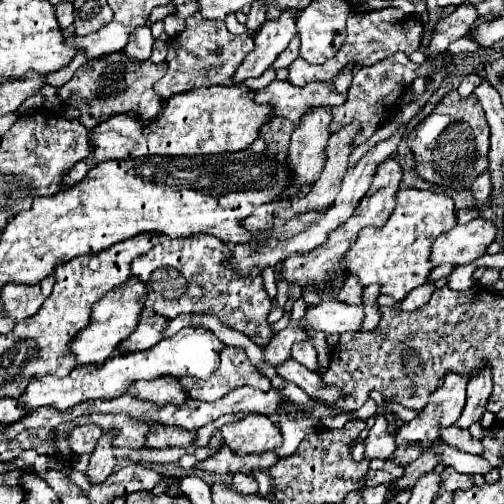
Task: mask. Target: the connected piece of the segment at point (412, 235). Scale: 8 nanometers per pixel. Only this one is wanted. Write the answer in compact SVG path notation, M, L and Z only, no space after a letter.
M399 189L397 207L383 227L365 227L345 257L349 273L357 275L361 285L381 285L383 295L403 301L409 291L423 285L433 269L429 259L433 241L457 225L453 199L449 195L421 189Z

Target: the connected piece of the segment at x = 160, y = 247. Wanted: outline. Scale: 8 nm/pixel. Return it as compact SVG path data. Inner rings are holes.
M161 237L151 251L131 263L131 272L147 285L149 291L145 307L155 313L167 319L175 319L181 313L209 313L229 327L245 333L263 349L273 337L267 323L271 301L263 287L263 275L259 269L253 269L251 277L237 277L237 273L225 271L225 265L221 265L225 249L225 243L215 237ZM219 269L225 273L219 273Z

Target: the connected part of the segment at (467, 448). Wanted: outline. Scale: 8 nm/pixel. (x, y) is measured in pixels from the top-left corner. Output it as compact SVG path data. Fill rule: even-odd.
M451 425L451 429L441 429L441 441L451 445L451 447L457 447L465 453L473 453L473 455L481 455L483 453L483 445L481 441L473 439L469 431L463 431L463 429L457 429Z

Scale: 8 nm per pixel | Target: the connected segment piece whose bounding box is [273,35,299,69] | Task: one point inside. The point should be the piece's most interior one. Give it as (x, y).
(291, 53)

